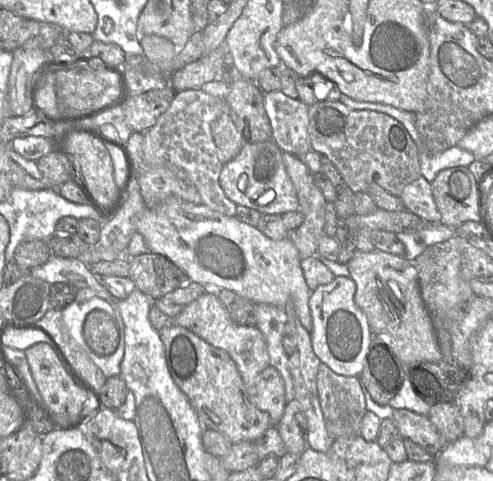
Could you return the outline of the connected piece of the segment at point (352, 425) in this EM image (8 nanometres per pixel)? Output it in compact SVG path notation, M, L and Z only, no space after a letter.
M320 363L316 384L320 406L329 436L333 440L336 440L341 437L361 435L361 423L367 409L360 377L336 374L327 365Z

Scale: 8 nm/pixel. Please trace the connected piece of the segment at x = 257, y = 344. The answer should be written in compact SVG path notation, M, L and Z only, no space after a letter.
M205 292L171 321L192 331L210 345L227 352L234 361L247 390L255 385L261 372L270 366L268 347L262 332L256 326L240 326L234 323L216 293Z

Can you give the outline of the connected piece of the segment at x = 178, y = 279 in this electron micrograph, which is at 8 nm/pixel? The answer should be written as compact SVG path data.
M146 252L130 259L130 278L136 288L156 301L191 280L163 255Z

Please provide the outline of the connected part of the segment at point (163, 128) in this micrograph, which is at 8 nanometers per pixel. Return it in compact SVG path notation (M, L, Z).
M201 89L176 92L167 110L154 126L144 132L143 154L151 166L179 168L186 172L196 186L202 204L225 216L236 216L237 206L220 186L219 176L223 163L217 156L212 135L212 124L228 111L225 99L207 94Z

